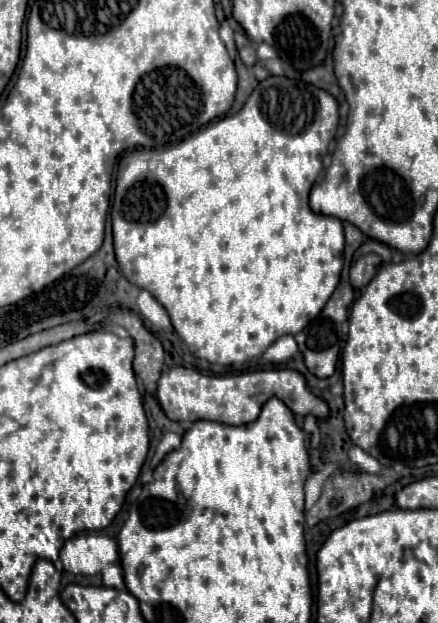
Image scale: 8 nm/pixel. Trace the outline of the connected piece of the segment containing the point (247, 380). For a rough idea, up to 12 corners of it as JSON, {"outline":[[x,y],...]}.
{"outline":[[169,368],[157,400],[177,422],[255,422],[277,396],[323,420],[329,406],[297,370],[226,376]]}

